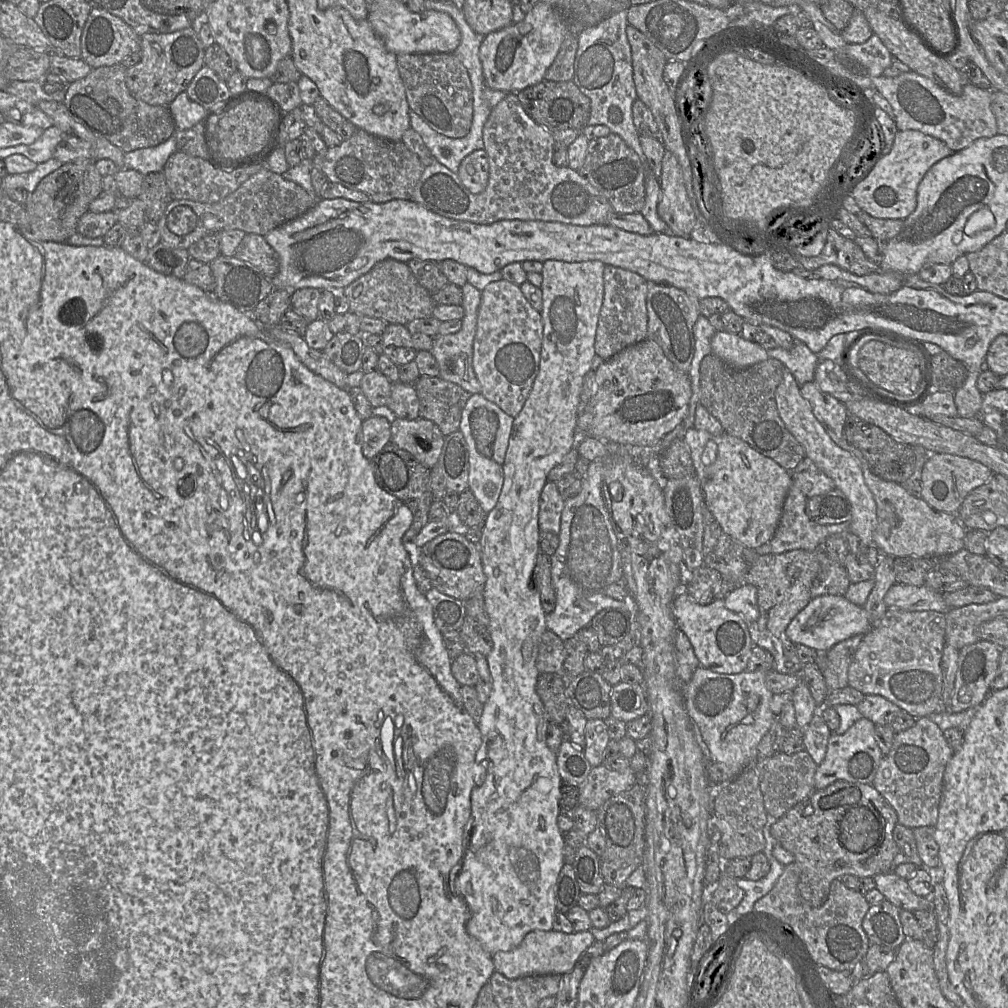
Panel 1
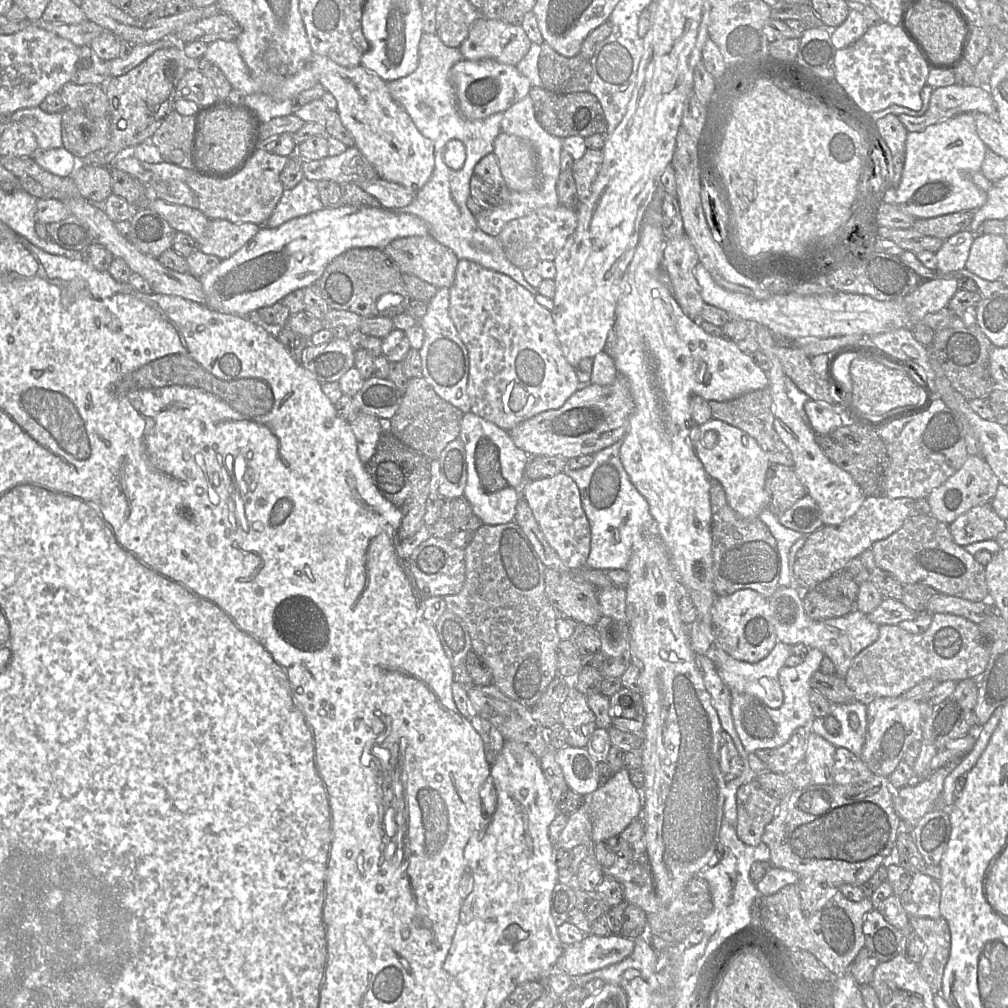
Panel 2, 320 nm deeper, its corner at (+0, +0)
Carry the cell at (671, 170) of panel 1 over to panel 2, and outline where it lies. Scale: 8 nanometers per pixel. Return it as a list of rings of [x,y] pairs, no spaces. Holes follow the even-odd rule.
[[[686,234],[666,240],[663,269],[669,278],[669,288],[683,312],[691,319],[698,319],[706,304],[694,275],[697,263],[698,255]]]

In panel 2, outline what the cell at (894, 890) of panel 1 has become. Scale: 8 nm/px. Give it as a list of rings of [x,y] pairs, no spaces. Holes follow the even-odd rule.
[[[909,917],[910,929],[925,944],[925,954],[919,970],[934,994],[940,994],[944,968],[950,956],[951,934],[947,921],[924,917]]]

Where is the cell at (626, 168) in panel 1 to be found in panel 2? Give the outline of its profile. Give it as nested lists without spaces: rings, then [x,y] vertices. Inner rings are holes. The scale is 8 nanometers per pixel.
[[[588,148],[585,154],[574,162],[572,174],[579,203],[584,202],[590,196],[592,184],[598,175],[602,162],[603,151]]]

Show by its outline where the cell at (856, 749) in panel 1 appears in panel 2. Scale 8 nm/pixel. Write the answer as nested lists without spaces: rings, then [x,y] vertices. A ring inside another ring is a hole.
[[[882,697],[867,705],[867,734],[860,758],[874,775],[889,777],[903,760],[905,751],[914,740],[922,740],[924,719],[919,702],[913,699]]]

